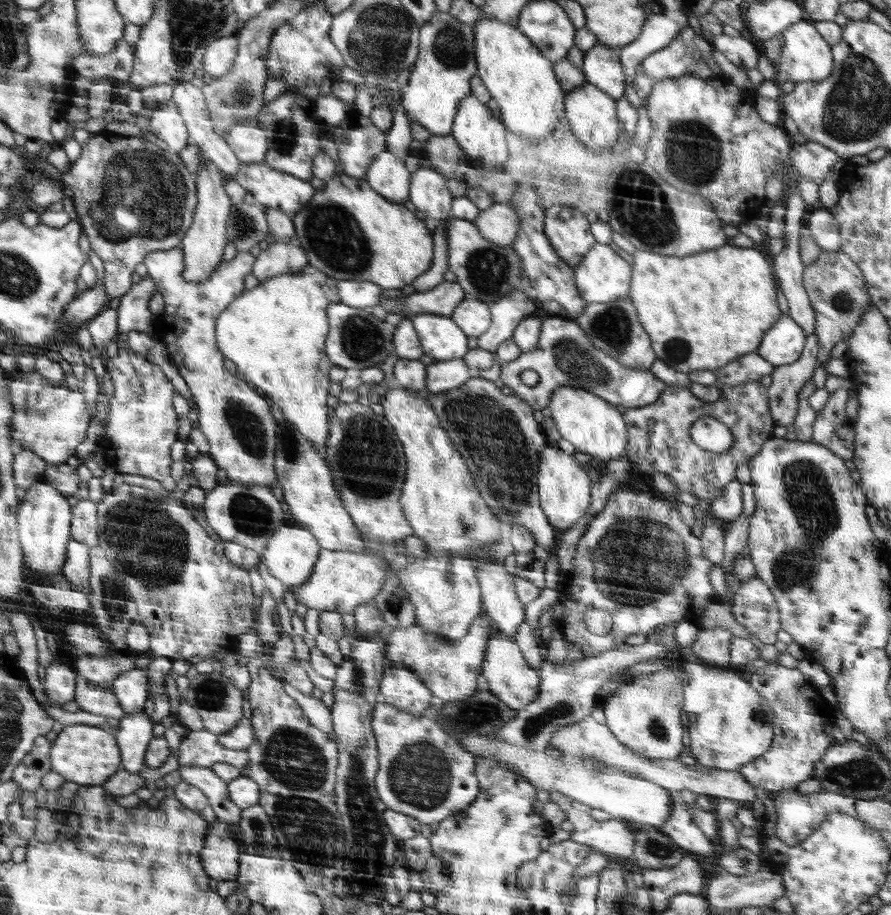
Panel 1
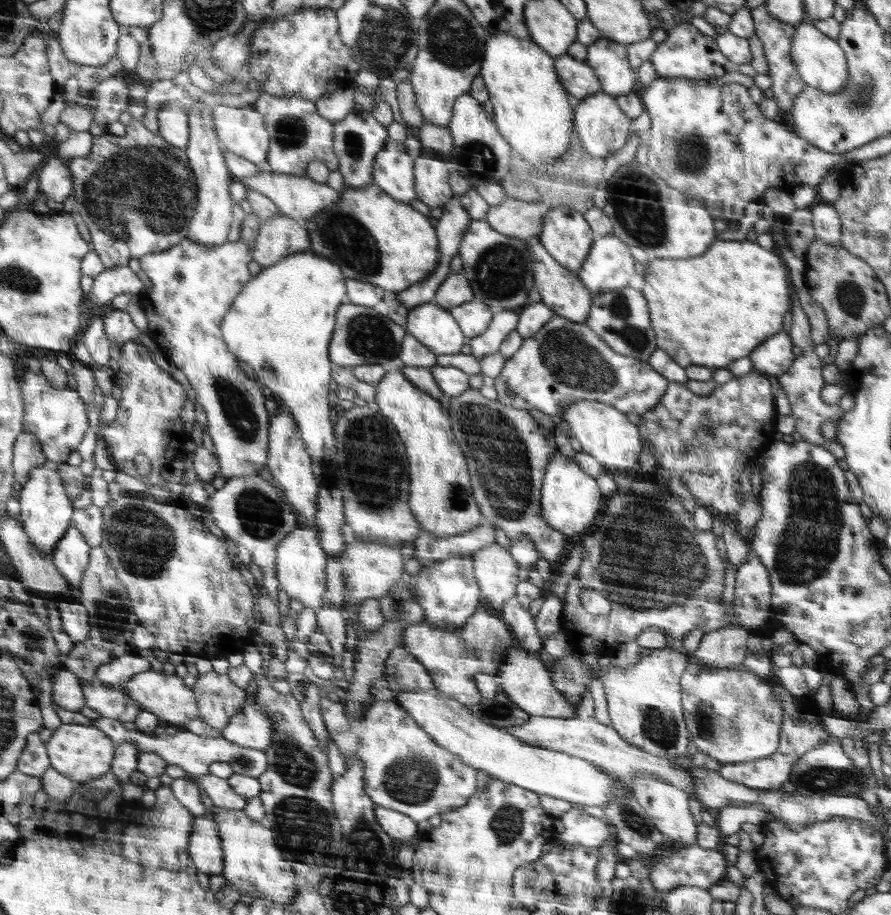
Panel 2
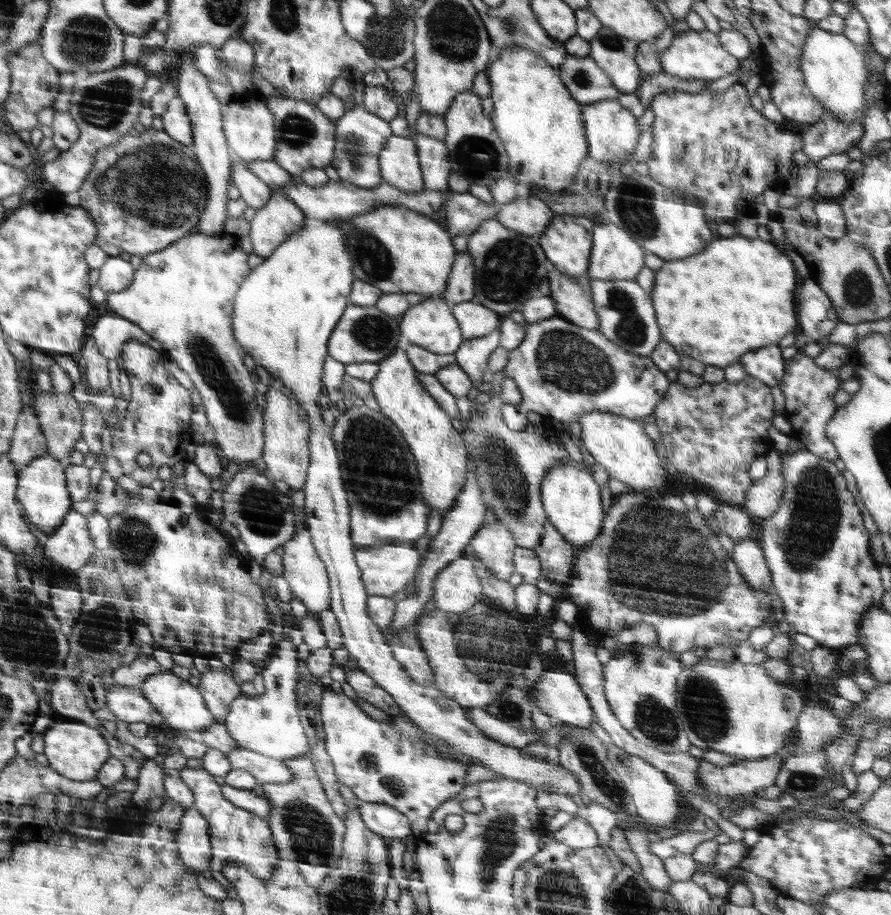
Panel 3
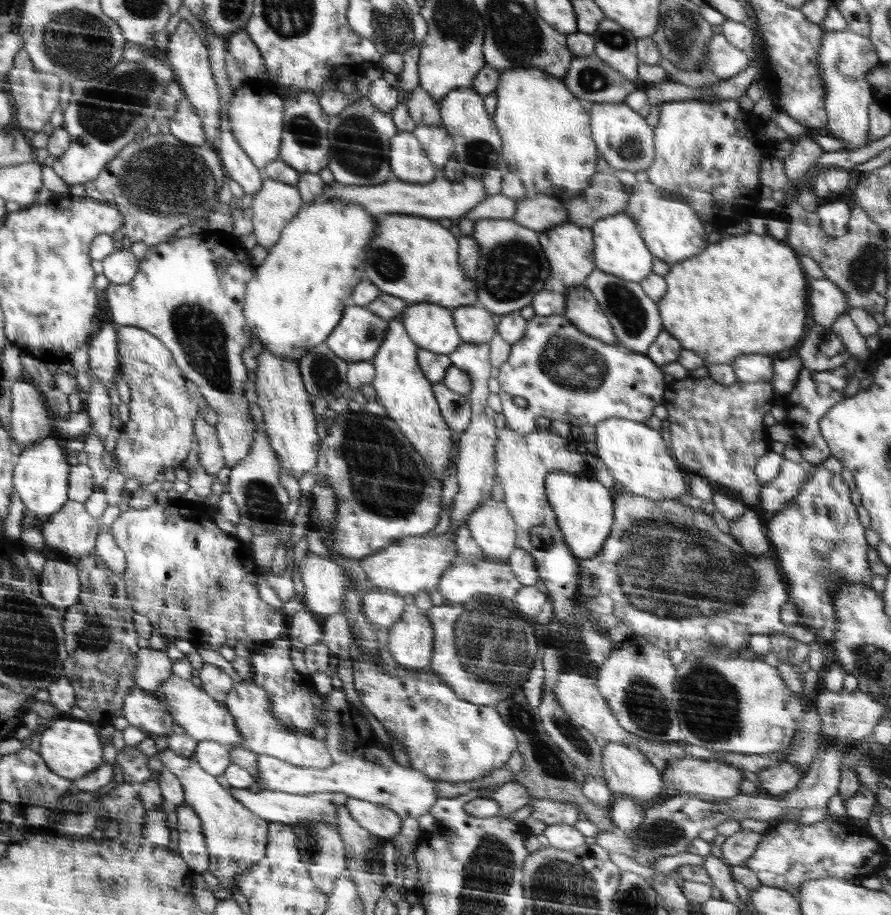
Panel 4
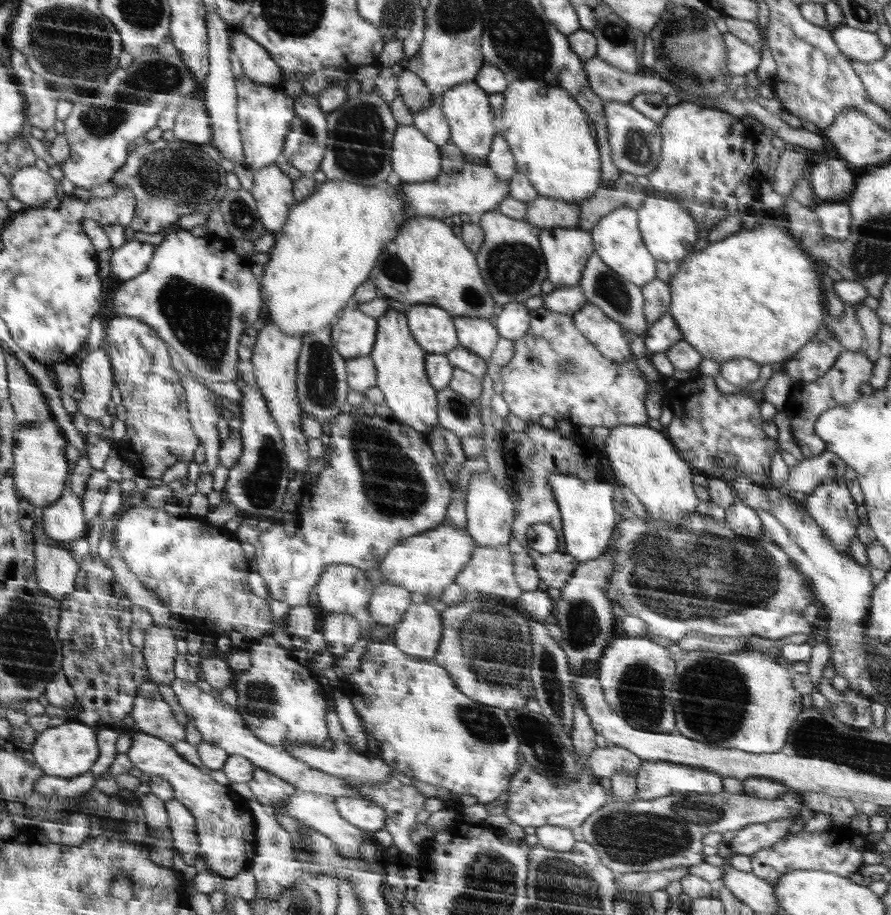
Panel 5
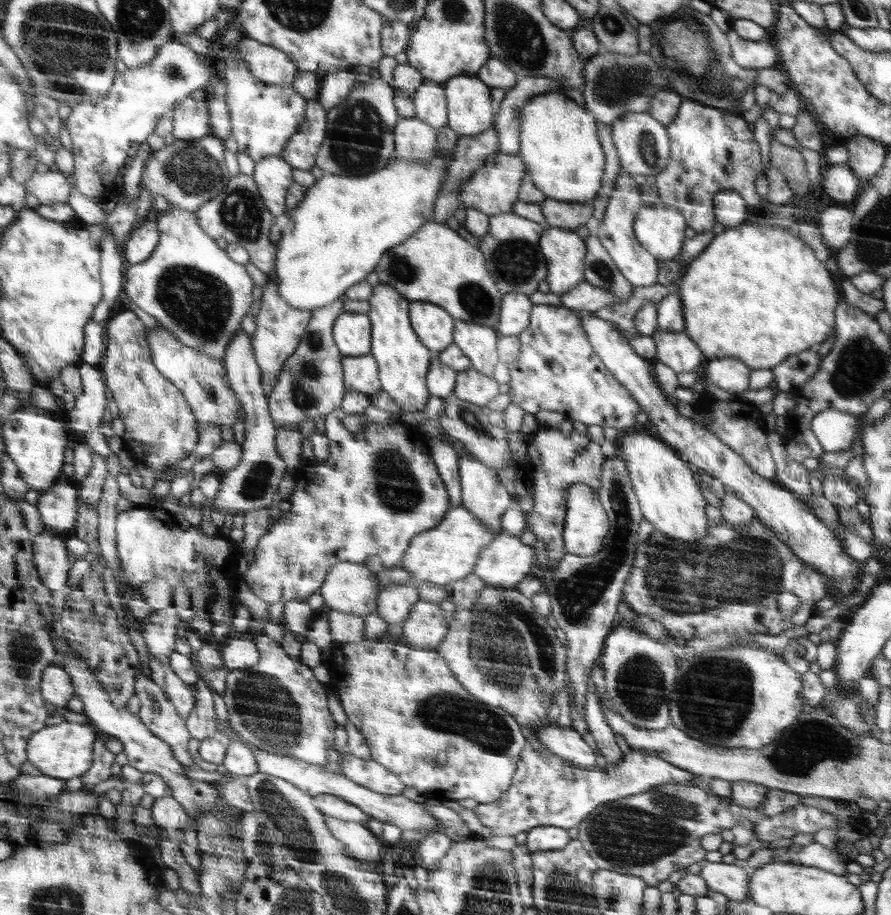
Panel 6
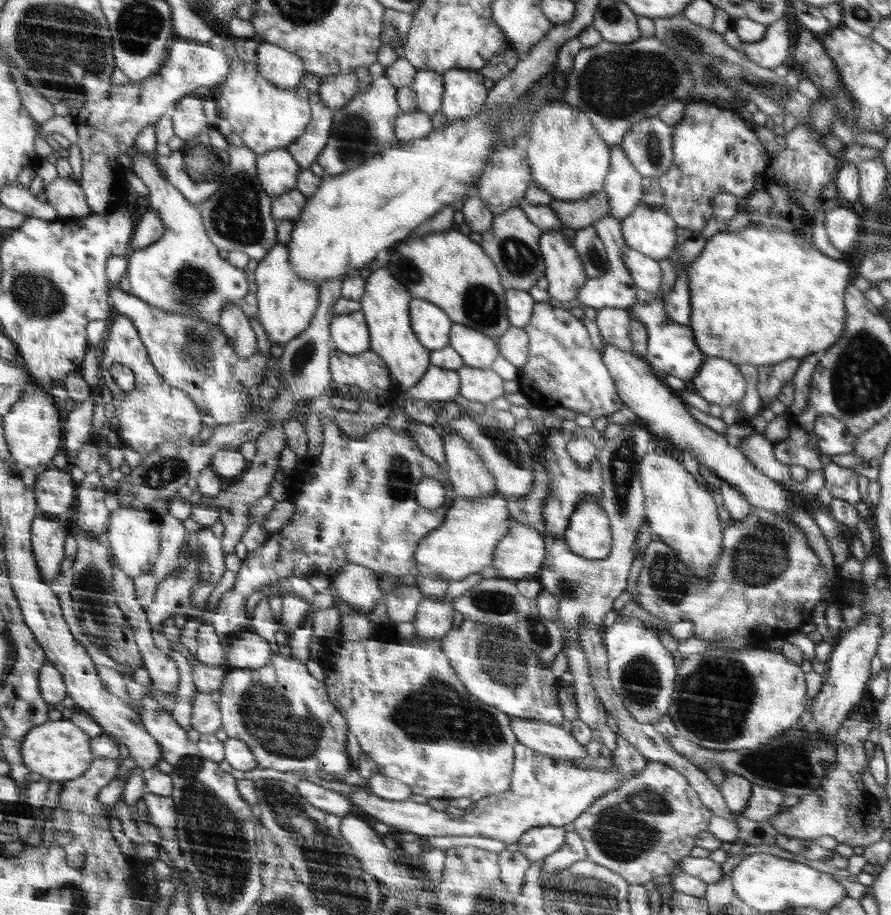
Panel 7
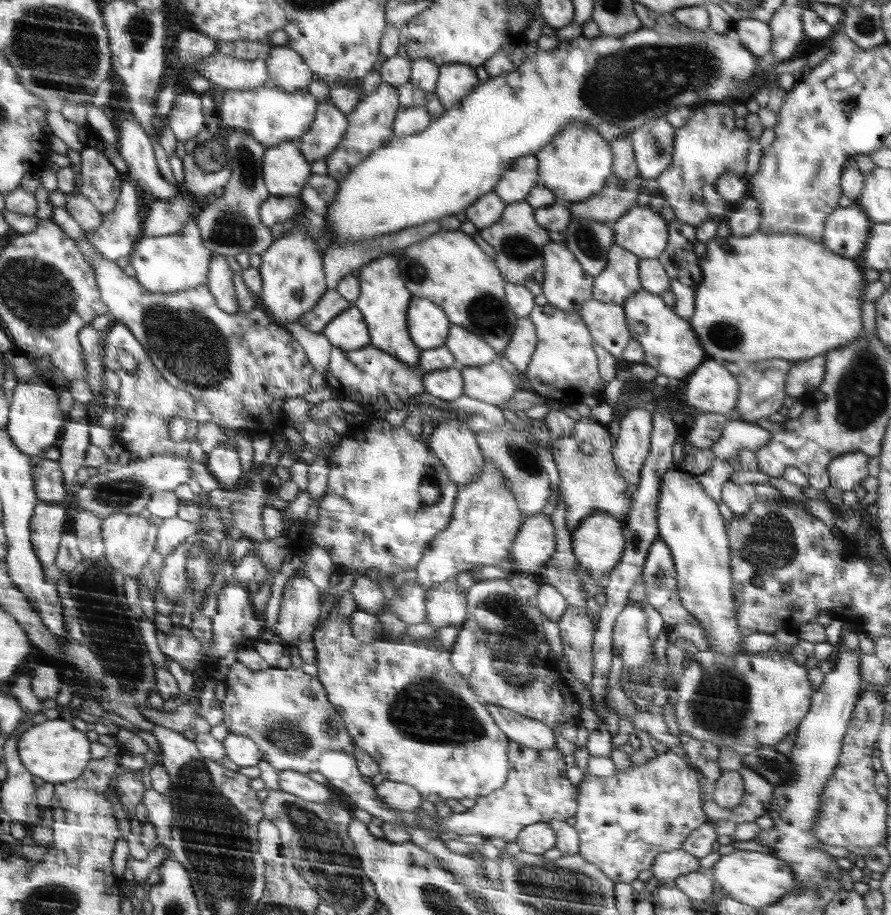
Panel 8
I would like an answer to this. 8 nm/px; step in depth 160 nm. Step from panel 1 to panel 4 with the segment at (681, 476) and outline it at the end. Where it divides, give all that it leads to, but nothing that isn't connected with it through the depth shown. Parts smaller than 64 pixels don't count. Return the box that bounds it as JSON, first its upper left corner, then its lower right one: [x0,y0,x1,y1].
[663,377,775,506]

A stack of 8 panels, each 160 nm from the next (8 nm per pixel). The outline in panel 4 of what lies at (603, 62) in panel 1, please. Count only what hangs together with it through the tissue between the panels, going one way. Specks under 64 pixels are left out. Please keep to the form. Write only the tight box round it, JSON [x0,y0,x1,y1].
[591,18,637,81]

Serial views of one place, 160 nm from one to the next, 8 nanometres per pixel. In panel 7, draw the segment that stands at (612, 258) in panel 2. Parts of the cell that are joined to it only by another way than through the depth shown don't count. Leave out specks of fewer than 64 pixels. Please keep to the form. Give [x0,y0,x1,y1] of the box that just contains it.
[604,144,662,294]

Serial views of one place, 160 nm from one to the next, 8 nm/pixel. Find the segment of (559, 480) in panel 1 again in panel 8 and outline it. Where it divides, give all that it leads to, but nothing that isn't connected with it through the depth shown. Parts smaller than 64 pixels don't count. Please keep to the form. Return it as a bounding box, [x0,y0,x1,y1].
[572,512,626,581]

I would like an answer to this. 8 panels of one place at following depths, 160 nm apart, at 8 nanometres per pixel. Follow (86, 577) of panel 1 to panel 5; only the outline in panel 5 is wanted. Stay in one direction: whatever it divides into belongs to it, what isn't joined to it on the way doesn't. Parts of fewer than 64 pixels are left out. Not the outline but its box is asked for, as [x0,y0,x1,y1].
[39,489,88,546]

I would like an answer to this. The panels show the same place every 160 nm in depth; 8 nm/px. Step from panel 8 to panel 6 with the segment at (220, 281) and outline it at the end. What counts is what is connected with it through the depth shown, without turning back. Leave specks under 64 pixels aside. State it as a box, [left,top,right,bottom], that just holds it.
[211,329,286,514]

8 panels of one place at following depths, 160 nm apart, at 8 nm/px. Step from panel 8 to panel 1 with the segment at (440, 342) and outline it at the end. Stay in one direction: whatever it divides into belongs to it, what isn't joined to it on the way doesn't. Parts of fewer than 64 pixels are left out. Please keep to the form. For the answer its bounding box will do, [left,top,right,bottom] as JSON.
[409,313,470,361]

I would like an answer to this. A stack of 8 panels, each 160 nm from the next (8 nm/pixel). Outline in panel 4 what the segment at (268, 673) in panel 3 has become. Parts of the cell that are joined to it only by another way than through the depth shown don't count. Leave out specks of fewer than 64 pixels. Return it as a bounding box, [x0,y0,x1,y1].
[223,680,333,769]

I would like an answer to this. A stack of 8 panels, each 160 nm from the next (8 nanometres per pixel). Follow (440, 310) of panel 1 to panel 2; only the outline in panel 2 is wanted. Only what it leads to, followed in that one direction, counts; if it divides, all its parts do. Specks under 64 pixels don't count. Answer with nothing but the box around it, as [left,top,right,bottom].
[432,272,473,310]

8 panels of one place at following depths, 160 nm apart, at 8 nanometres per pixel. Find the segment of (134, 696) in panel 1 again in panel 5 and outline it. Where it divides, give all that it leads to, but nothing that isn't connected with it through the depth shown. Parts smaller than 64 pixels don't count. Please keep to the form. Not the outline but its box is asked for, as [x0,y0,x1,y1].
[170,679,359,798]

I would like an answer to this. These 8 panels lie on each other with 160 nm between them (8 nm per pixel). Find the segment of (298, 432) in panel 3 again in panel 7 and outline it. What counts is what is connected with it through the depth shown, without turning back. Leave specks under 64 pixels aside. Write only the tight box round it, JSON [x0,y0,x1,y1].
[254,243,319,353]

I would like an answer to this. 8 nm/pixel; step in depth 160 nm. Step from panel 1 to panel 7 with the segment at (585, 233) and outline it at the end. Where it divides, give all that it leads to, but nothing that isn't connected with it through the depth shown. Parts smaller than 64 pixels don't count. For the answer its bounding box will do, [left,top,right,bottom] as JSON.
[540,230,588,302]

